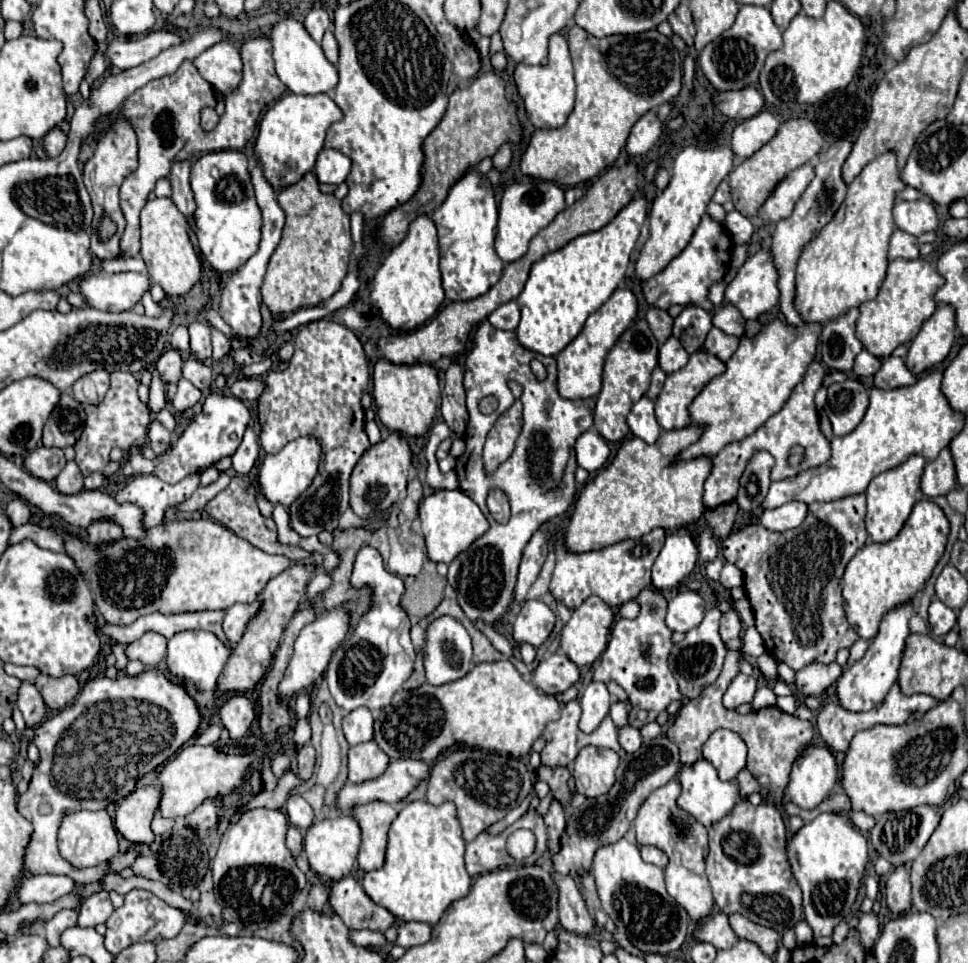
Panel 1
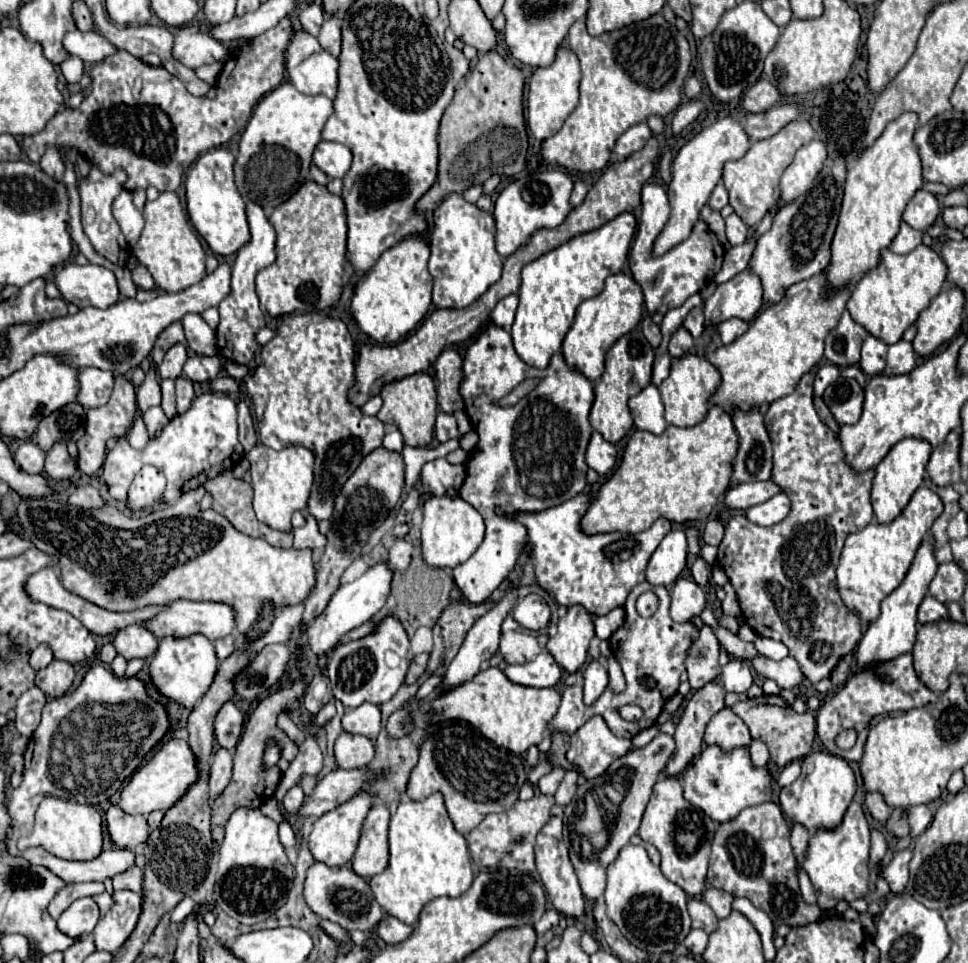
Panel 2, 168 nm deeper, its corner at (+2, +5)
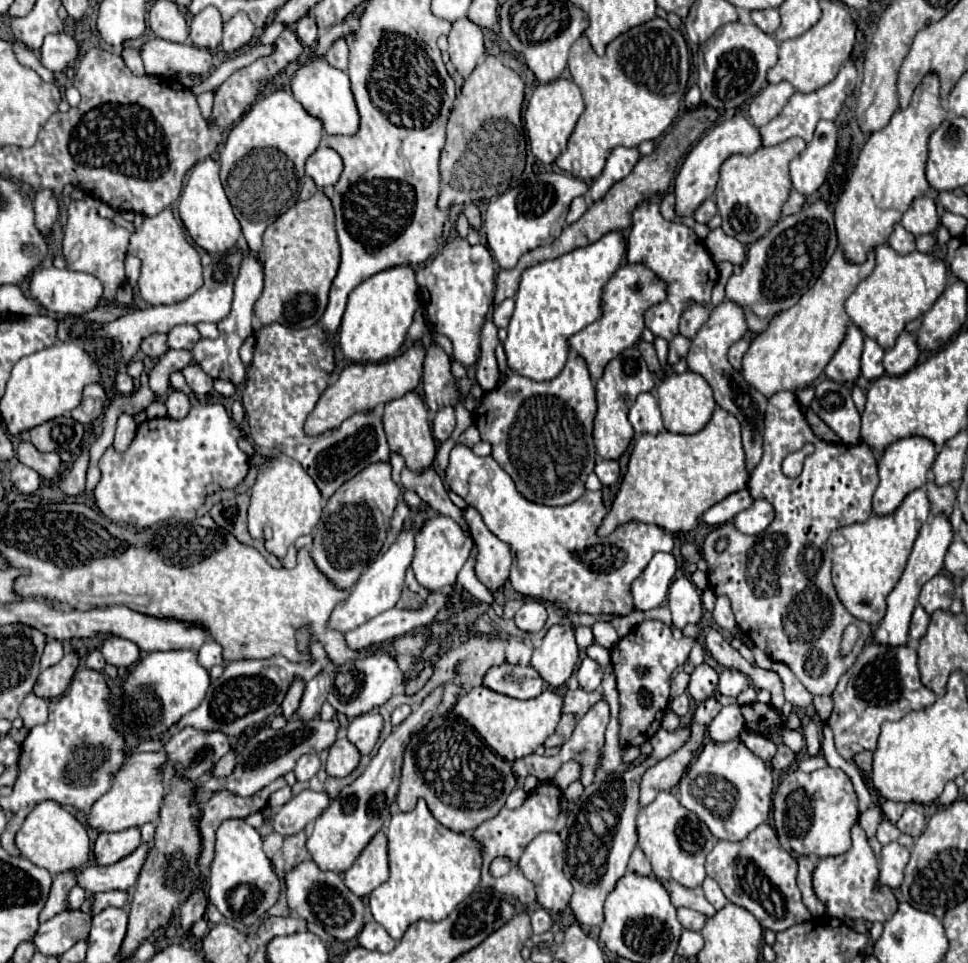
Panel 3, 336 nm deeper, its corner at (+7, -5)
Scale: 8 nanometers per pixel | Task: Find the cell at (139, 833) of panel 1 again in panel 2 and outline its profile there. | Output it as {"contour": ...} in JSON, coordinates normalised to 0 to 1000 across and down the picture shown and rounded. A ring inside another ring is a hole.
{"contour":[[[116,836],[110,842],[110,861],[118,877],[138,882],[145,875],[153,871],[153,857],[149,846],[132,846],[122,840],[122,836]]]}

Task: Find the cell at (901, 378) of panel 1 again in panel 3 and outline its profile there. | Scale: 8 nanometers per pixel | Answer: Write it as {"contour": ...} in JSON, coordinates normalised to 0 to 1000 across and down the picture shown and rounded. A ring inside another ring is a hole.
{"contour":[[[933,344],[920,364],[912,371],[912,381],[916,389],[935,389],[935,385],[943,383],[949,373],[949,360],[943,348]]]}

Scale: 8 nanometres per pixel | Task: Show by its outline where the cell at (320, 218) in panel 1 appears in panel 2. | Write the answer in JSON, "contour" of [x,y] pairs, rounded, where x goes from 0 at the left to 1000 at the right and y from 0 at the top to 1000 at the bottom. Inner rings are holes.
{"contour":[[[314,190],[295,211],[281,219],[279,232],[285,238],[285,271],[264,288],[269,317],[281,327],[291,329],[306,323],[337,321],[351,310],[357,269],[357,219],[355,209],[335,192]]]}

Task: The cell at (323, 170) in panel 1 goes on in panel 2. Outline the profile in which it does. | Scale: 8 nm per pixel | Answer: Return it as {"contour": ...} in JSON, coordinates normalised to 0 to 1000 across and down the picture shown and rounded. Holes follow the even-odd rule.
{"contour":[[[331,146],[322,163],[322,169],[343,186],[355,184],[362,175],[362,167],[364,167],[362,155],[353,148],[343,148],[343,146]]]}

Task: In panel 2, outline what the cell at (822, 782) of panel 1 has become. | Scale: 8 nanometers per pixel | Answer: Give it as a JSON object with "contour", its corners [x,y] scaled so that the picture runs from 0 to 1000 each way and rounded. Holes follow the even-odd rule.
{"contour":[[[855,780],[837,782],[829,790],[829,805],[818,815],[808,817],[806,838],[808,838],[808,844],[818,855],[831,857],[837,865],[845,861],[864,861],[870,855],[872,844],[882,830],[884,817],[886,817],[884,805],[870,786],[864,786]]]}

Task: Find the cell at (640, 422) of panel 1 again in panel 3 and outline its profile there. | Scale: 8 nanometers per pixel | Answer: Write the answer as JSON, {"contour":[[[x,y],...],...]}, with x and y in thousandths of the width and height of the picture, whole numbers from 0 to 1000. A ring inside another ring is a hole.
{"contour":[[[662,408],[654,423],[650,425],[650,439],[654,441],[656,450],[670,450],[679,452],[685,448],[683,427],[679,414],[673,408]]]}

